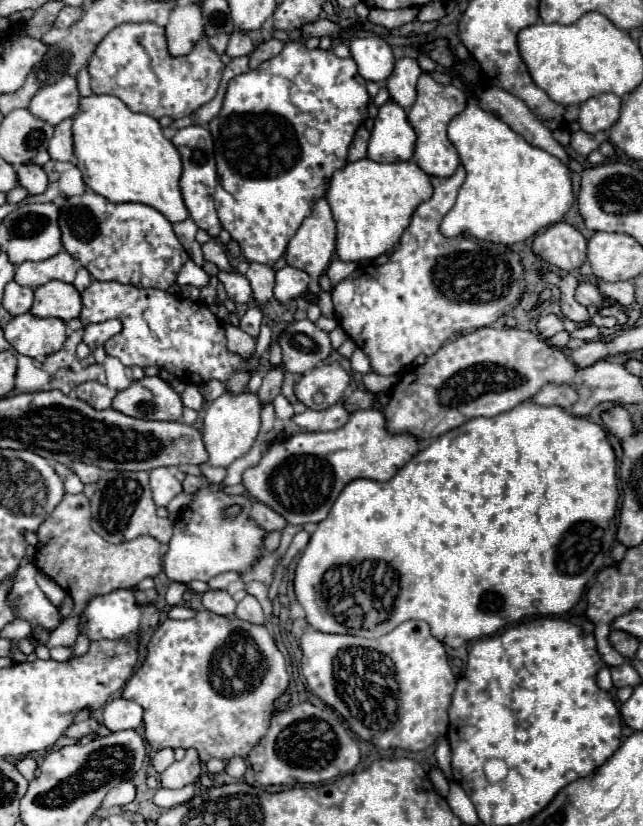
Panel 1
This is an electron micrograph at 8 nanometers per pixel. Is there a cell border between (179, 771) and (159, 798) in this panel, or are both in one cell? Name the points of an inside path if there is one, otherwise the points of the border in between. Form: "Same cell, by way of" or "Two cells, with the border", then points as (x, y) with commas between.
Two cells, with the border (161, 787), (169, 789), (180, 789), (185, 788), (188, 784), (195, 783)

